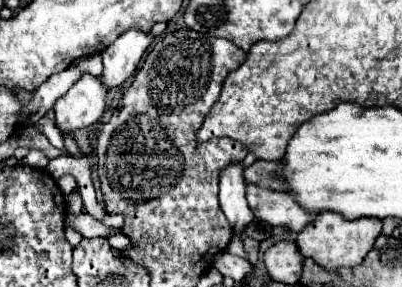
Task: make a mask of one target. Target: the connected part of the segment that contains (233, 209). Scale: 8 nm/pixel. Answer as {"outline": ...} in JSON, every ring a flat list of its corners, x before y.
{"outline":[[239,163,223,169,219,181,219,203,227,221,233,227,233,239,241,239,241,233,255,217,245,199,245,179]]}

